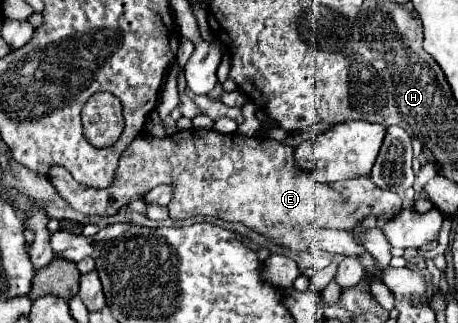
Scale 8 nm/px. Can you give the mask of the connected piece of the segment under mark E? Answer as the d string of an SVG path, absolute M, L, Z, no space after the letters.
M197 128L165 138L135 138L121 154L115 182L105 190L95 190L75 182L63 166L51 166L49 180L59 196L83 214L101 214L101 202L107 206L107 194L131 194L131 200L135 200L159 184L175 184L175 194L169 202L169 216L173 220L185 220L201 214L217 216L229 222L245 222L255 232L293 250L307 248L311 244L313 230L353 230L365 216L391 220L401 212L401 198L393 192L377 188L371 178L317 184L309 174L295 168L293 148L283 142L261 136L223 135L215 130Z

